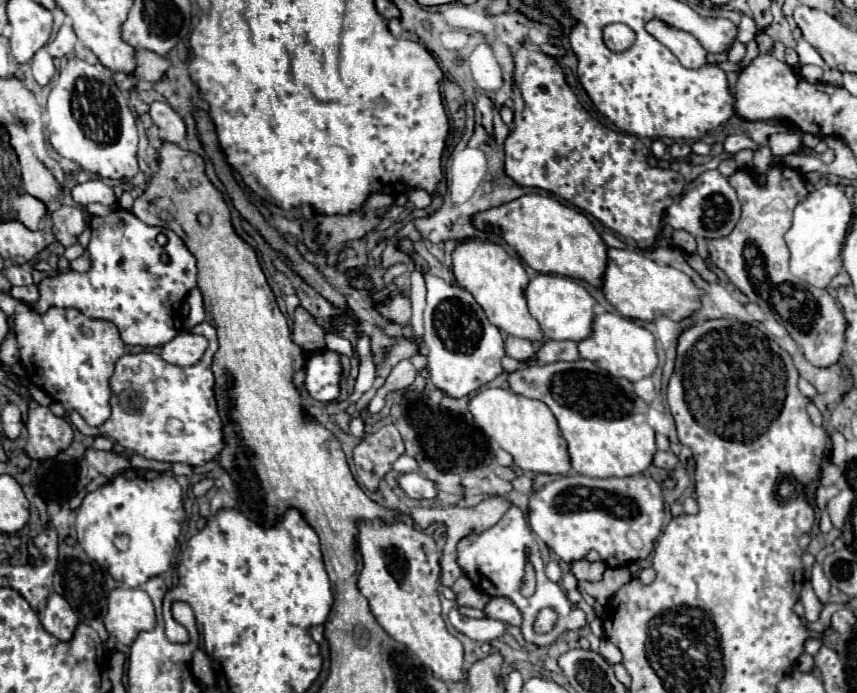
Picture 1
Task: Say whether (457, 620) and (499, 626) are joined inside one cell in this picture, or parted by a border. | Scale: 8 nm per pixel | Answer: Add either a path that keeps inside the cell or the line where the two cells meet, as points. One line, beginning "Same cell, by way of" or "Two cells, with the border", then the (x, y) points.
Same cell, by way of (465, 628)

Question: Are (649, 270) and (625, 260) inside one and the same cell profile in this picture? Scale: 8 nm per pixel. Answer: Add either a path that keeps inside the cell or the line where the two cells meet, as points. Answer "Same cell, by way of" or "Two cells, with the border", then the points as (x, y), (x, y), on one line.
Same cell, by way of (648, 267), (633, 256)

